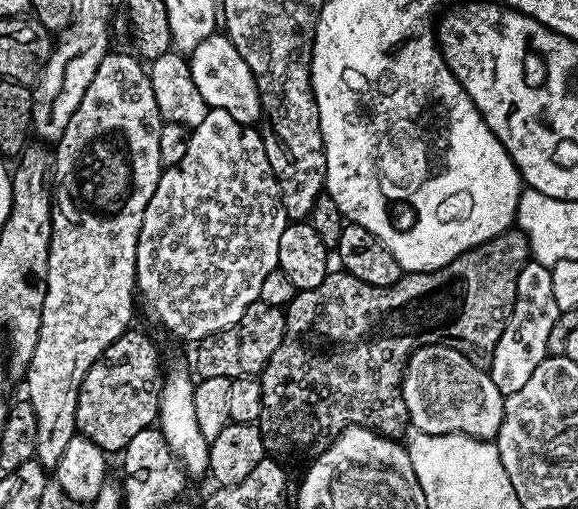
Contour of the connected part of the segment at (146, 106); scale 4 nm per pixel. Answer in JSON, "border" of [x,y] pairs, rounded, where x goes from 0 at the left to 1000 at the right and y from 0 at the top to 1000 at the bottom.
{"border":[[[194,98],[175,128],[168,128],[168,143],[161,143],[161,159],[154,159],[154,175],[147,175],[140,206],[133,206],[133,222],[126,222],[92,297],[95,324],[81,574],[64,686],[57,686],[43,739],[54,807],[61,813],[59,900],[76,921],[100,917],[112,878],[133,853],[133,788],[147,733],[154,733],[154,725],[183,699],[189,678],[196,678],[202,662],[221,650],[234,619],[234,507],[244,434],[285,330],[279,316],[284,238],[275,228],[272,191],[265,191],[261,151],[256,134],[232,106],[227,108]]]}

